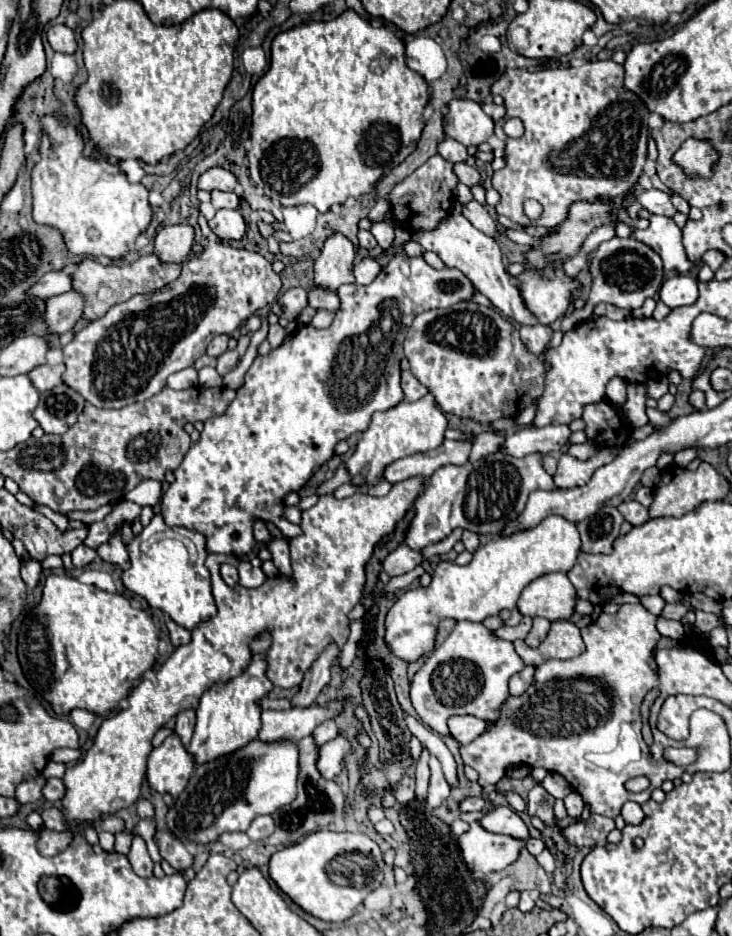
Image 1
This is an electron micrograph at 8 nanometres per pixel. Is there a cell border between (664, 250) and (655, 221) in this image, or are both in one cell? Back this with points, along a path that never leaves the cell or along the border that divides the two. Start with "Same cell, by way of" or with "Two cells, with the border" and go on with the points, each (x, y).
Same cell, by way of (663, 236)

